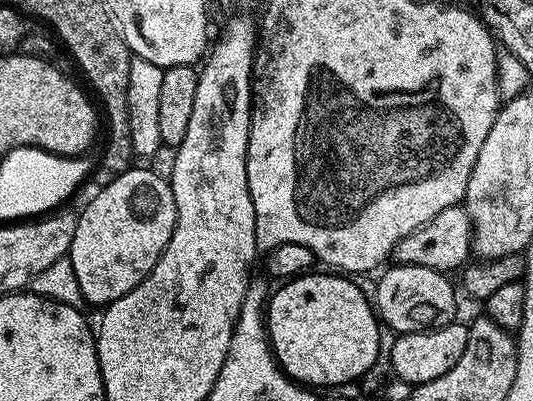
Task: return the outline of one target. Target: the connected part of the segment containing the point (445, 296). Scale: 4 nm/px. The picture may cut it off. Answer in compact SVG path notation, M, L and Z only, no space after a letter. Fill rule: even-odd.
M394 263L392 267L386 267L380 273L382 276L377 284L377 300L375 296L375 308L386 329L394 328L397 334L425 332L428 328L441 328L445 324L454 323L458 289L455 284L453 289L446 273L410 264Z

